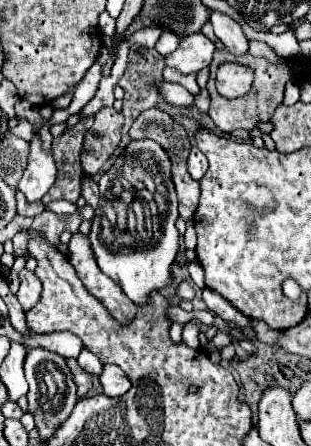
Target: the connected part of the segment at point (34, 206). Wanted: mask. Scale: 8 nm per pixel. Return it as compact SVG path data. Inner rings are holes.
M18 194L16 198L18 198L18 214L22 214L22 216L36 216L36 214L40 214L44 210L42 200L40 202L28 202L24 198L24 194Z

